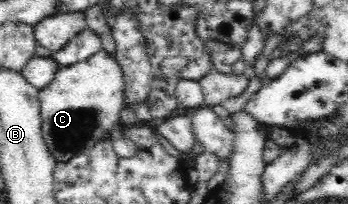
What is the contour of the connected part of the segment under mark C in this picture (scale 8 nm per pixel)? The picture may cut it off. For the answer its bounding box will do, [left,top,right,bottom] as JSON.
[38,50,124,163]

